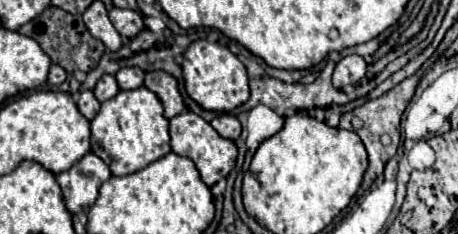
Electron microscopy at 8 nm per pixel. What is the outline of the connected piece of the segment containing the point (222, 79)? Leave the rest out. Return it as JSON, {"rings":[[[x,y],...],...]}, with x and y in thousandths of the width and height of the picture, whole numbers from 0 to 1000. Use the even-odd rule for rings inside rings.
{"rings":[[[432,167],[410,192],[397,261],[402,380],[441,466],[472,483],[502,483],[546,415],[541,321],[528,261],[498,218],[498,201],[476,184],[454,184],[450,167]]]}

